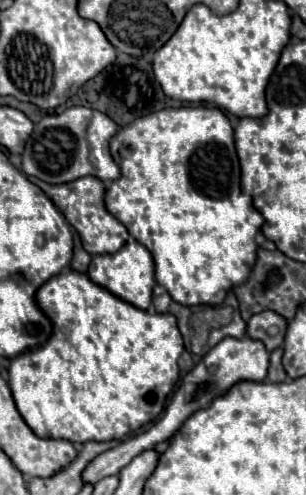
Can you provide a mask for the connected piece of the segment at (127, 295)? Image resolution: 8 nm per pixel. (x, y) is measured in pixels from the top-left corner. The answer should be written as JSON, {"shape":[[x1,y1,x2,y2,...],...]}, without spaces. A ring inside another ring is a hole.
{"shape":[[129,239,117,253,111,255,93,255,89,263,89,277,93,283,101,285,115,297,135,305,137,309,147,309,153,297,153,285,155,285,155,265,151,253,135,239]]}

